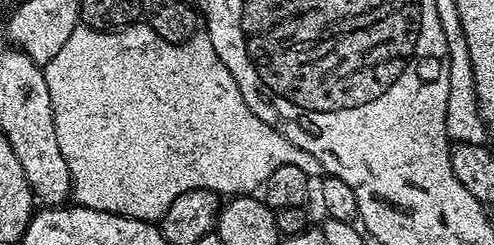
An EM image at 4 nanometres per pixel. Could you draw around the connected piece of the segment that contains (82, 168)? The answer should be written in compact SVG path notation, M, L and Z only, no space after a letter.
M143 21L134 23L132 27L122 27L119 31L95 31L92 27L84 27L80 25L76 27L73 37L69 37L69 41L65 41L65 45L58 51L57 57L53 57L53 61L49 61L45 65L45 74L47 77L47 84L49 85L49 97L53 101L53 117L55 118L55 128L57 129L57 145L61 145L61 153L69 165L73 199L80 207L88 207L94 211L108 211L114 215L124 215L130 219L159 221L162 220L163 214L165 214L169 209L169 205L173 205L173 201L177 201L177 197L181 197L183 193L189 193L190 191L196 191L197 189L214 191L223 197L234 197L237 195L255 193L262 188L263 182L265 182L269 177L269 173L274 173L276 169L281 169L281 165L297 165L297 169L301 169L301 173L305 173L312 177L319 177L324 174L321 161L317 161L317 157L313 157L309 153L305 153L305 149L301 149L297 145L293 145L293 141L289 141L281 133L277 133L277 129L273 129L269 125L265 125L265 121L261 121L261 117L257 117L253 113L253 109L249 109L249 105L245 105L245 97L241 97L241 89L237 85L237 81L233 81L233 73L229 73L229 69L225 69L225 61L221 61L221 57L217 57L217 53L213 49L213 45L206 39L206 37L186 39L184 43L170 43L169 41L165 41L161 38L161 36L158 35L152 27L147 26L146 22Z

